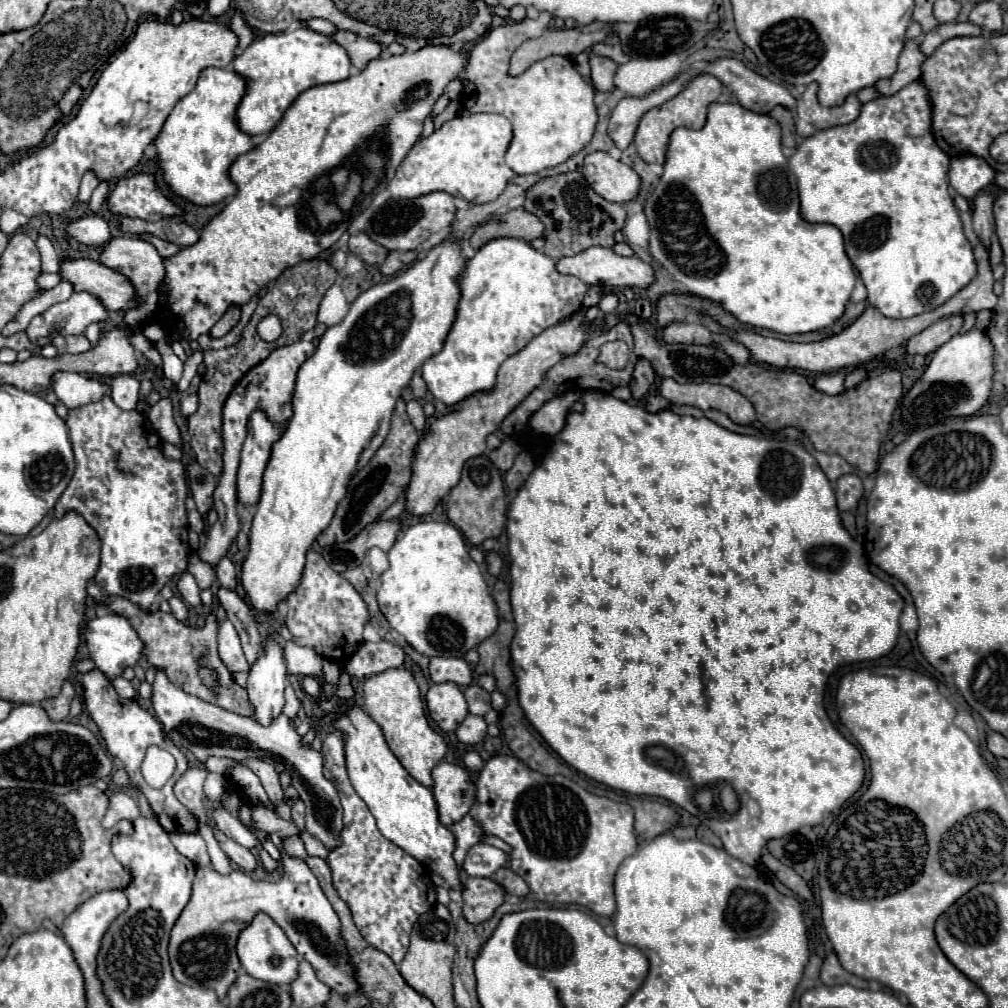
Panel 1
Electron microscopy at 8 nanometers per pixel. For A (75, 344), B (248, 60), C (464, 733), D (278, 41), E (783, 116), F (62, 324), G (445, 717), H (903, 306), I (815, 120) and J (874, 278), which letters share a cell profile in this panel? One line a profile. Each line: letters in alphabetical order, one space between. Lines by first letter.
A
B D
C
E
F
G
H J
I

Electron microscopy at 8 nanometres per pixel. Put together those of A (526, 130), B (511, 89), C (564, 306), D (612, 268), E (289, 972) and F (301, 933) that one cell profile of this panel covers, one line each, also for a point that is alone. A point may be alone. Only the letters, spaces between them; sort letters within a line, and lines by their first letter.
A B
C
D
E
F

